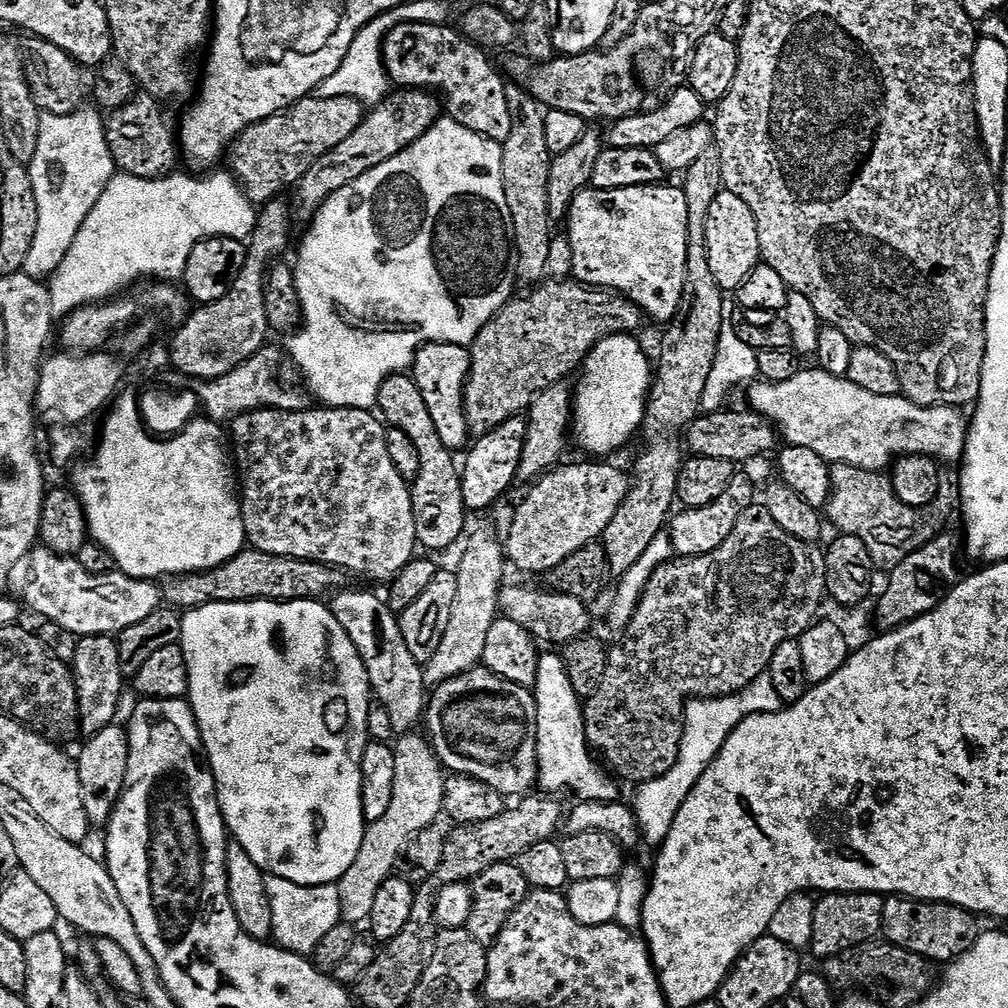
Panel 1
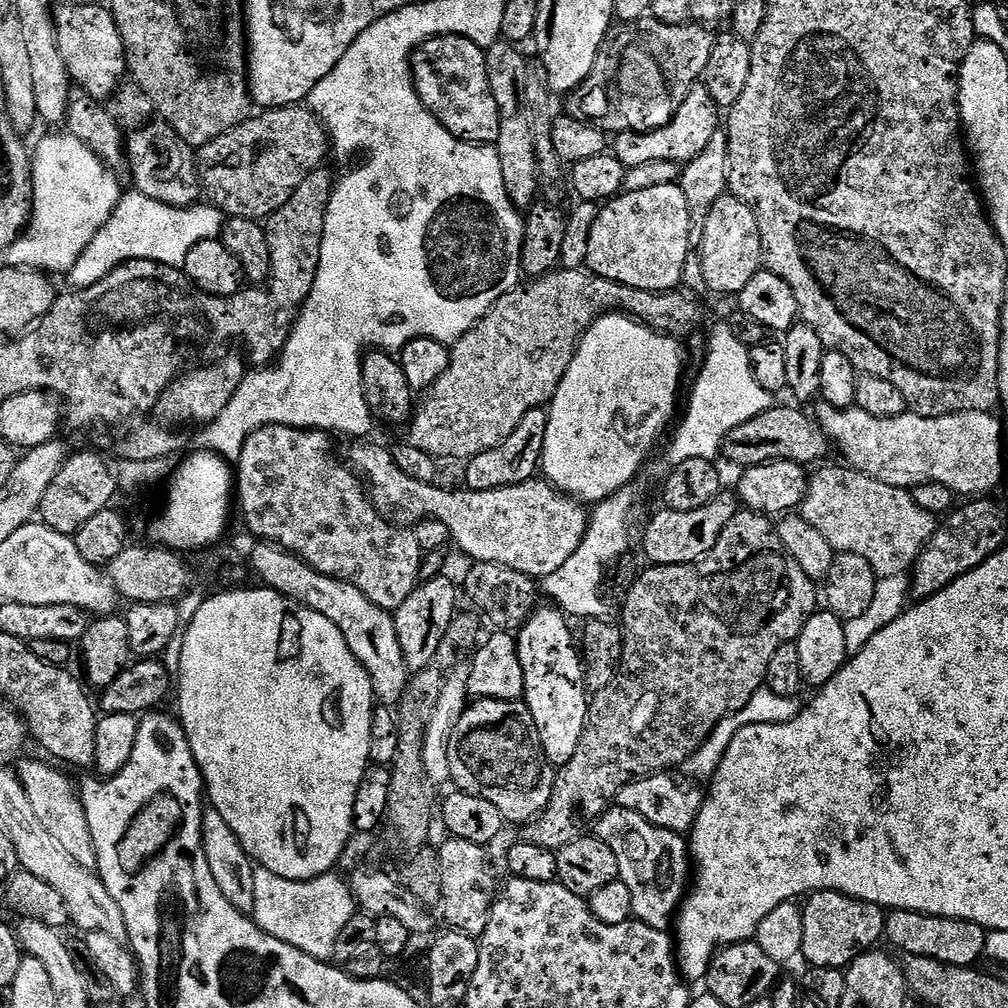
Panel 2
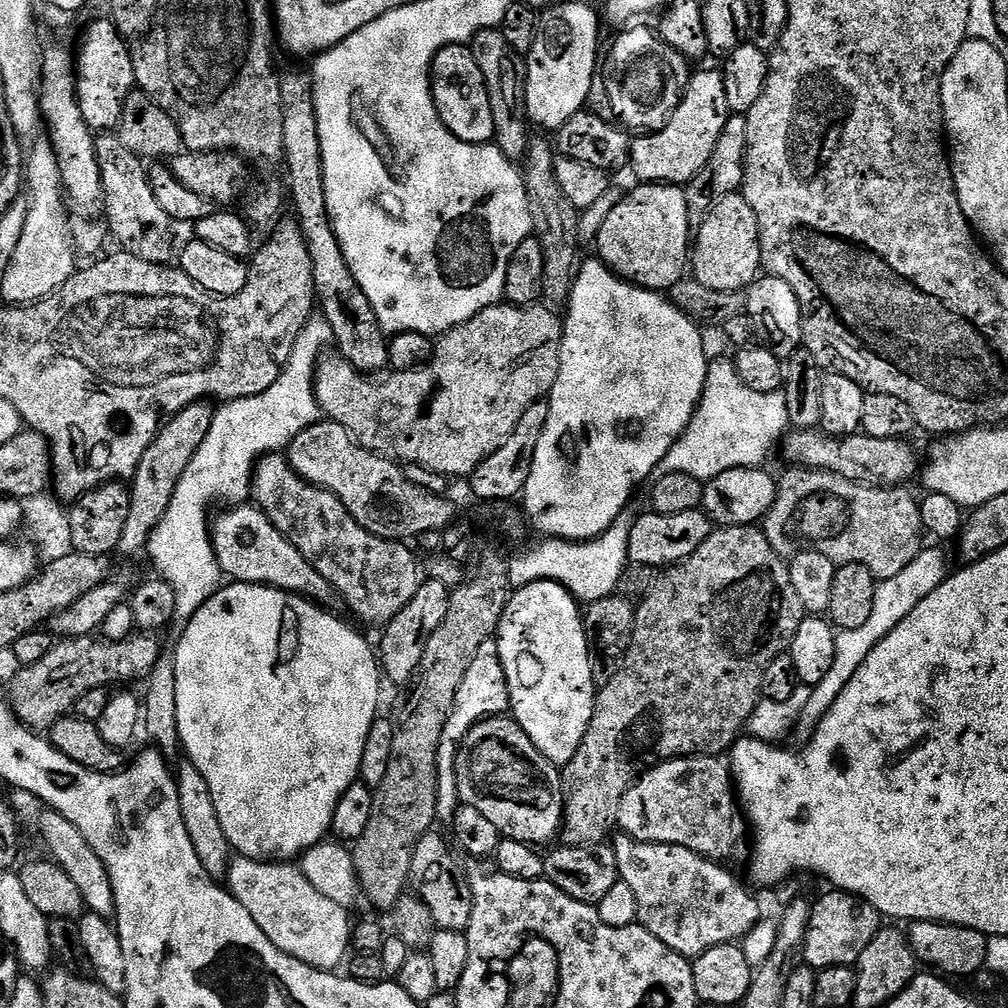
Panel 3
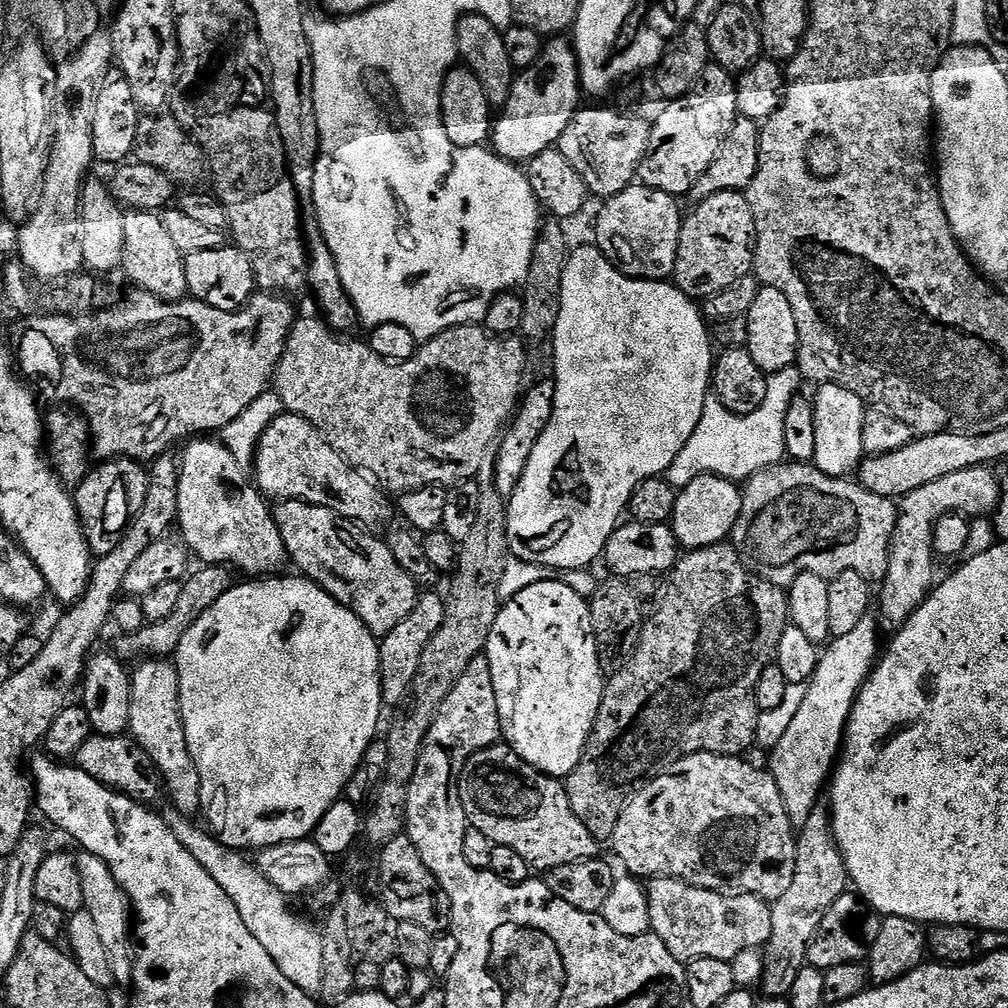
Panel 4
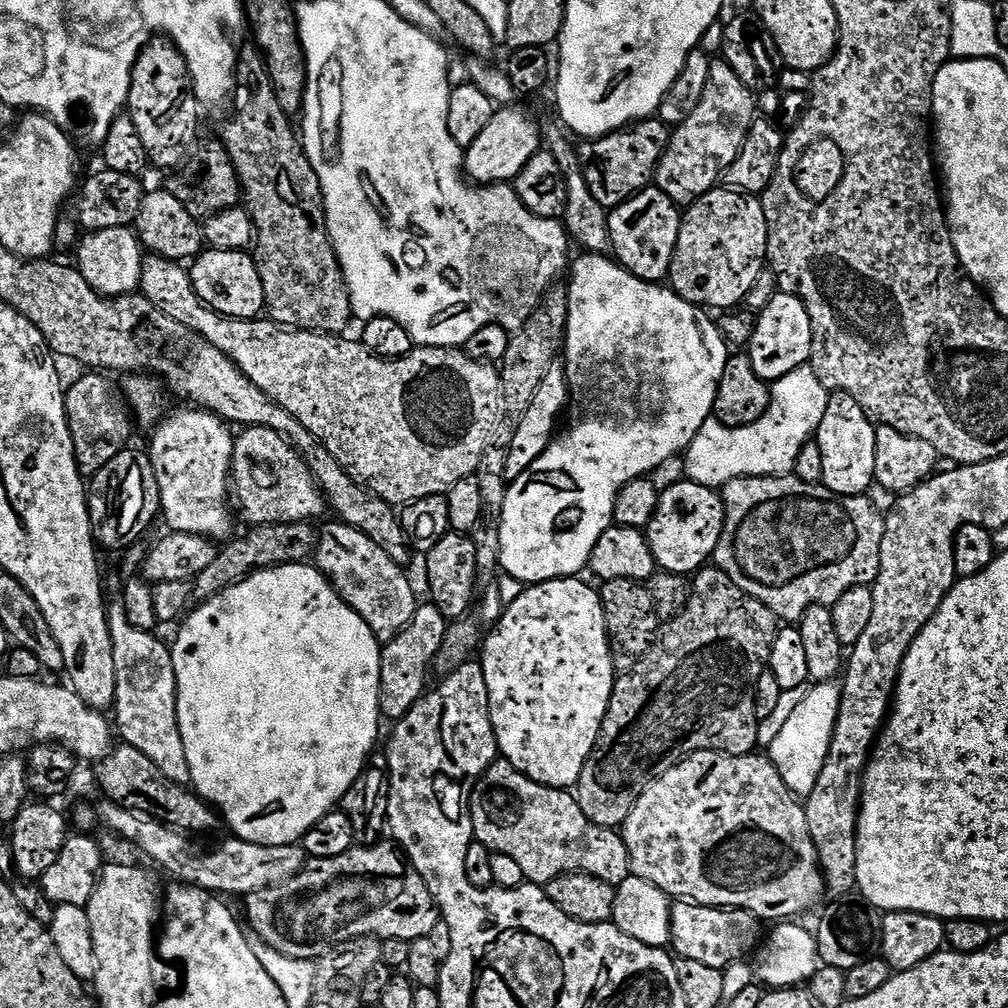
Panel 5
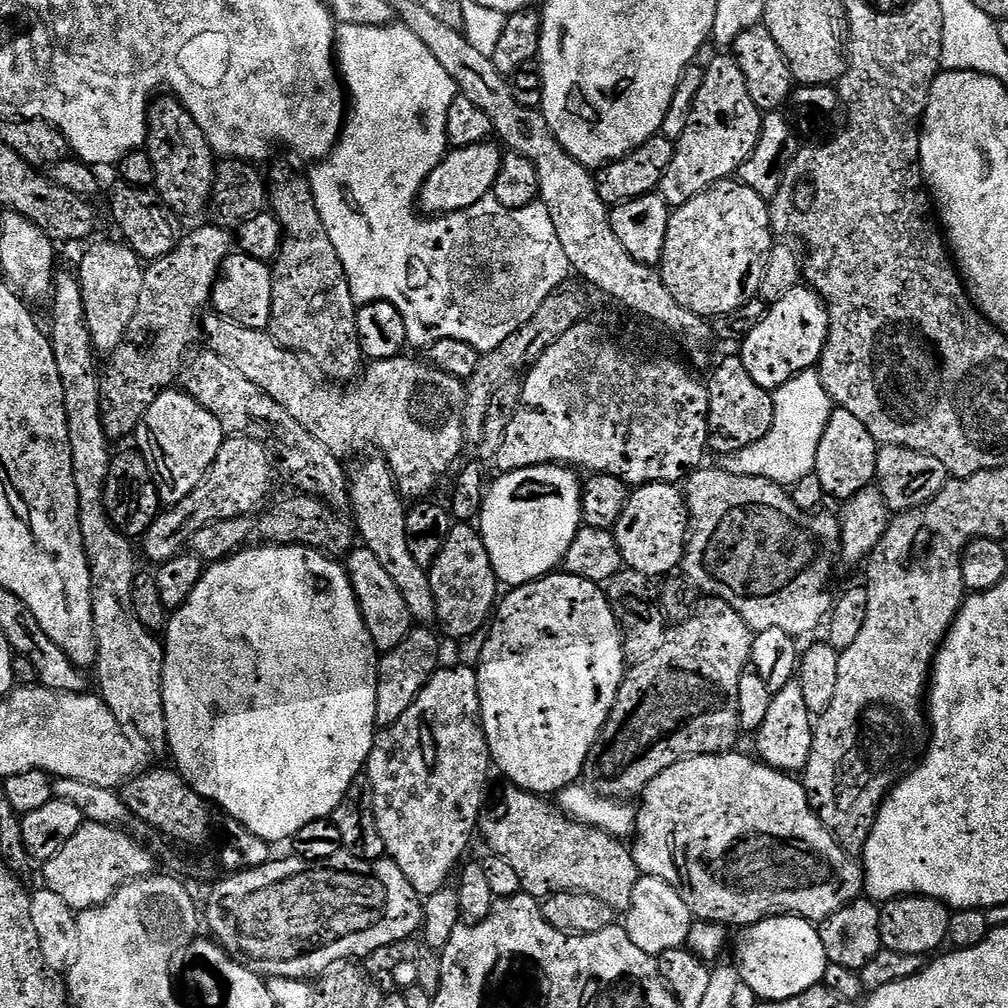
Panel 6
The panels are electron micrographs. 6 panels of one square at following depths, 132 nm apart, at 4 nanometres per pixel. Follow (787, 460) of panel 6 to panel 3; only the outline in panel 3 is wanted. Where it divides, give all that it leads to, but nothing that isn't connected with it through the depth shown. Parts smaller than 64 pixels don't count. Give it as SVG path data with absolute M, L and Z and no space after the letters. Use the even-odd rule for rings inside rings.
M713 359L708 365L704 393L696 413L666 458L658 462L655 475L690 474L707 482L726 470L759 468L789 428L783 391L758 394L742 382L731 359Z

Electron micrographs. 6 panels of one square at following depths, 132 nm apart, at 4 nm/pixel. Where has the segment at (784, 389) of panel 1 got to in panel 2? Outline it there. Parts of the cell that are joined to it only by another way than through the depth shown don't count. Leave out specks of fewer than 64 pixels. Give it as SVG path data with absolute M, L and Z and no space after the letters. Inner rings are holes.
M820 402L815 405L814 419L826 434L829 445L844 455L843 463L857 472L866 474L869 481L885 489L905 488L911 490L920 484L941 484L960 498L980 498L1000 484L1004 476L1004 432L992 412L955 412L945 416L919 416L916 412L905 410L894 418L874 418L866 410L855 406L835 408Z

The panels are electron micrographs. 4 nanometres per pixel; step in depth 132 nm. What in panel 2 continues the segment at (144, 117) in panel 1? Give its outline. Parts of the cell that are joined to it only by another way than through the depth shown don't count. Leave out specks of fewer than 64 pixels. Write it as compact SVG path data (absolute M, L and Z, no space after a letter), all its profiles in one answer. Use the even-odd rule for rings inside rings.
M153 122L127 133L126 172L132 175L131 187L146 198L154 198L154 202L182 208L201 199L196 152L169 124Z

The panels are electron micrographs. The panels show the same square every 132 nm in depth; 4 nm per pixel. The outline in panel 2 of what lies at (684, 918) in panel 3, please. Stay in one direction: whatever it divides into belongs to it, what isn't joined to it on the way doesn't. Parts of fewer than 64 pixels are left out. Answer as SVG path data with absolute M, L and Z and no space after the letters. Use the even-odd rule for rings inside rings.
M619 806L603 812L594 825L594 834L618 858L618 874L630 890L633 917L654 930L668 932L690 887L689 841L681 833L654 826L642 814Z

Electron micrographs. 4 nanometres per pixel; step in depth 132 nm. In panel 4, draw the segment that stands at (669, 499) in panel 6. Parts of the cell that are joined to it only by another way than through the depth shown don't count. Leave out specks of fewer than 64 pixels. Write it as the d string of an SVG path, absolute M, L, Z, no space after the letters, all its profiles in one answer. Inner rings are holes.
M699 476L679 489L670 527L681 549L691 550L725 543L738 522L738 514L742 514L743 497L741 485L737 481L721 476Z

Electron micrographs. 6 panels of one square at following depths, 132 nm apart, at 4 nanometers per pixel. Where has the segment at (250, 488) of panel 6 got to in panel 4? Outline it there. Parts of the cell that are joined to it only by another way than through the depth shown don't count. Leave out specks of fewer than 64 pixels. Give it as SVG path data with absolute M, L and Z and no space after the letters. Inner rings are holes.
M281 414L266 426L256 447L255 468L255 487L269 501L301 500L329 508L365 530L380 530L376 528L390 523L392 512L394 516L389 493L360 469L352 467L341 452L330 446L324 433L301 416Z

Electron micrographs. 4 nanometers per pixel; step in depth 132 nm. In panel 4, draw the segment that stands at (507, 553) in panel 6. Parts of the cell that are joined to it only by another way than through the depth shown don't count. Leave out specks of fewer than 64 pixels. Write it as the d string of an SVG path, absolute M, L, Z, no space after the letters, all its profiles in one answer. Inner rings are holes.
M588 242L581 248L573 247L568 253L568 265L562 274L560 309L550 341L551 348L552 364L556 367L556 376L554 375L556 389L554 390L552 413L546 430L542 430L542 438L538 438L538 446L534 446L534 454L530 454L530 462L526 462L526 470L514 494L507 501L508 550L515 559L530 562L540 570L544 568L584 570L592 566L588 564L594 563L595 560L599 561L603 557L606 542L621 523L620 515L628 512L628 503L634 490L638 490L642 482L663 477L668 467L674 462L674 458L682 454L682 446L690 442L702 418L706 398L710 394L714 340L697 301L681 292L675 283L663 280L637 280L635 276L627 276L596 247L595 243Z

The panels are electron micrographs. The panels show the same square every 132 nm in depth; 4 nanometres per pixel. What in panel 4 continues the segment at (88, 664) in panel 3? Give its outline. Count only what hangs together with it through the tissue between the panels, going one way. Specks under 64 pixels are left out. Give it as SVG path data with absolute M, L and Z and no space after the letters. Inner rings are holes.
M200 566L195 572L196 569L183 581L184 589L178 598L178 607L166 618L162 618L162 622L145 623L142 630L119 637L121 640L114 647L114 652L121 661L139 662L149 658L175 657L182 638L186 638L186 630L190 630L190 626L194 626L194 622L198 622L198 618L202 618L202 614L206 614L206 610L210 610L210 606L214 606L214 602L218 602L218 598L222 598L222 594L226 594L234 586L233 573L227 567Z

